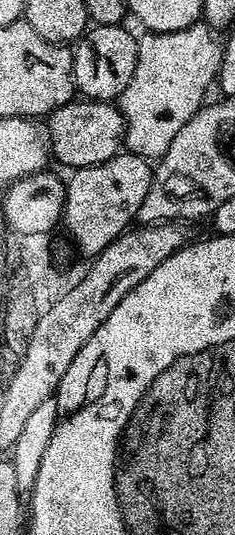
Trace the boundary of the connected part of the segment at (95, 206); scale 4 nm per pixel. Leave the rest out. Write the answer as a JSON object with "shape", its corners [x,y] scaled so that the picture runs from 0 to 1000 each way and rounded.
{"shape":[[[545,282],[498,286],[455,305],[306,318],[311,333],[289,333],[277,348],[268,426],[362,484],[417,480],[583,413],[591,387],[609,387],[651,340],[651,320],[655,310],[621,295]]]}

